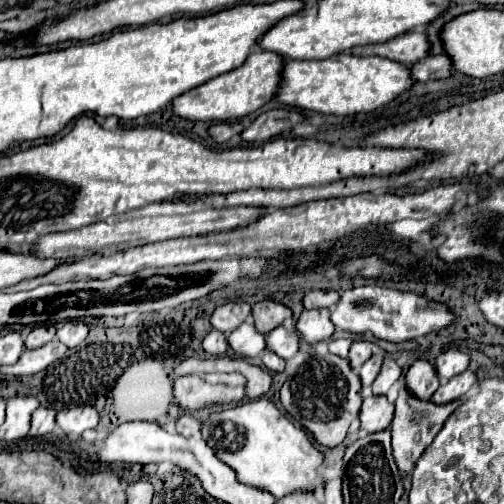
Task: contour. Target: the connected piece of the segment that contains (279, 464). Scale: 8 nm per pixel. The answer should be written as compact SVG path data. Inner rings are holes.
M267 398L209 414L203 418L201 432L203 440L215 450L219 460L231 466L237 474L237 480L247 486L265 490L275 498L283 498L293 492L315 494L325 486L325 480L317 470L323 464L323 454L313 446L307 432L285 418Z

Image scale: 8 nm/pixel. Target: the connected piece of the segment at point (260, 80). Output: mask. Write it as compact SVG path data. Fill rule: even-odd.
M253 52L247 58L247 64L243 68L235 68L235 72L227 72L223 76L217 76L215 80L193 88L191 92L185 92L179 96L179 100L173 100L173 112L187 120L205 120L205 122L235 122L243 116L249 116L251 112L259 110L267 102L275 98L281 86L281 72L285 68L285 58L281 58L275 52Z

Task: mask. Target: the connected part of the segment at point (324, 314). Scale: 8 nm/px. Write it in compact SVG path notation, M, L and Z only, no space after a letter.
M315 308L315 310L303 310L301 318L297 320L297 332L305 338L305 342L319 342L331 338L335 332L335 326L331 324L327 308Z

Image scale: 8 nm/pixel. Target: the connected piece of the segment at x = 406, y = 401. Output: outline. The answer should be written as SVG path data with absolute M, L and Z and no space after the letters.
M399 390L399 398L395 402L395 418L391 422L391 436L393 436L393 456L397 462L397 468L401 476L411 474L417 458L423 454L423 450L433 442L435 434L441 430L443 422L451 416L451 412L459 406L461 402L455 400L455 404L445 404L445 406L435 406L431 402L415 400L413 396L407 396L407 390Z

